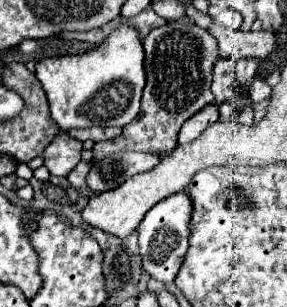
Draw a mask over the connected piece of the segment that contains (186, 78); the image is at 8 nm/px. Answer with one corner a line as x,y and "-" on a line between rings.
187,18
173,20
151,30
151,34
143,40
143,48
147,84
143,90
141,112
123,128
121,136
115,140
97,142
93,146
93,162
121,150
167,154
177,146
177,134
183,122
207,104
215,104
211,92
211,72
219,58
219,48
217,40
207,30

